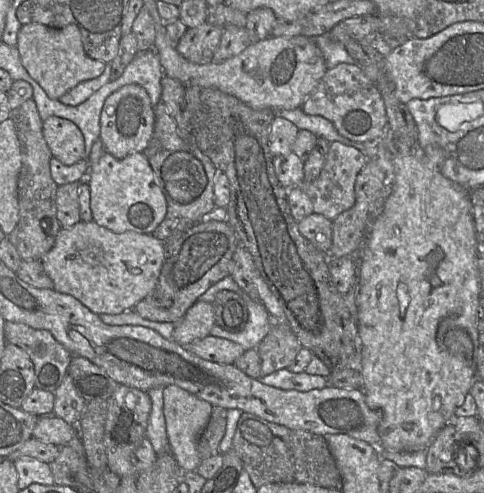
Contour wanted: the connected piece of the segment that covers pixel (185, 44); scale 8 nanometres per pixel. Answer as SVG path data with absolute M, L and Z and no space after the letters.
M208 22L195 28L188 28L175 43L176 50L189 62L208 64L213 61L223 31L223 27L211 25Z

